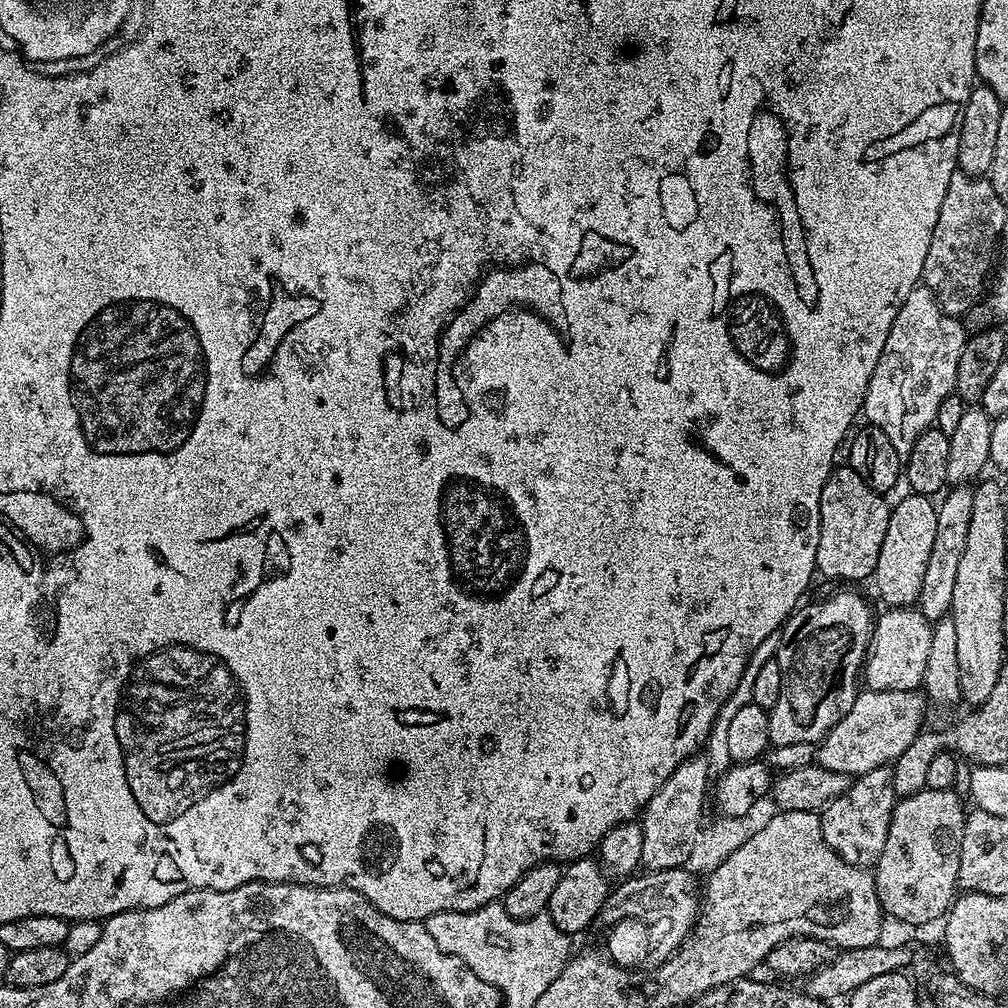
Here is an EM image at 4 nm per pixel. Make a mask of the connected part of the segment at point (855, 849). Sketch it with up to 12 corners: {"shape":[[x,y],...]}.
{"shape":[[891,767],[855,777],[819,813],[826,846],[871,869],[897,799]]}

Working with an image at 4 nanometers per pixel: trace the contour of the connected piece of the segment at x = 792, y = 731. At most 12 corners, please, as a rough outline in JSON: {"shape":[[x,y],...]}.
{"shape":[[860,596],[779,629],[769,745],[823,740],[854,706],[874,627]]}

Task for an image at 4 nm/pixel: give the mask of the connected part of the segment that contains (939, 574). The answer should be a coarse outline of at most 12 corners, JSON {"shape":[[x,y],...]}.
{"shape":[[973,489],[939,501],[938,530],[918,610],[930,622],[951,613]]}

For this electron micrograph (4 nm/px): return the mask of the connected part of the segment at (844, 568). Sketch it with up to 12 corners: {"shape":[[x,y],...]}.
{"shape":[[854,469],[822,486],[816,572],[875,573],[892,513]]}

